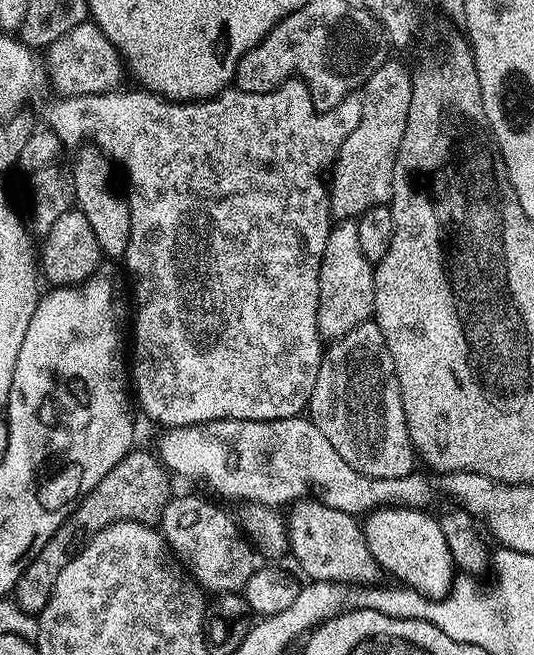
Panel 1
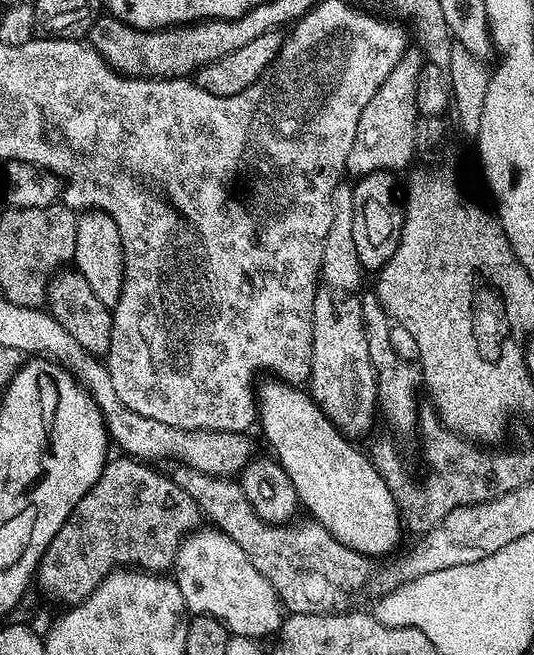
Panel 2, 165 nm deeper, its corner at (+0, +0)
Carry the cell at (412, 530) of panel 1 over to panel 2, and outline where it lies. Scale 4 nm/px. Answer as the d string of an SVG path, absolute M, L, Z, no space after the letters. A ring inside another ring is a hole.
M269 379L269 384L258 392L258 428L264 431L268 444L272 447L271 455L286 470L290 482L294 482L294 490L298 494L303 511L311 519L330 530L342 546L350 546L363 556L377 558L392 552L400 544L402 521L400 507L396 505L390 486L378 474L372 465L372 457L367 451L359 452L353 441L332 425L326 414L312 401L311 395L303 387L285 384L283 380Z

